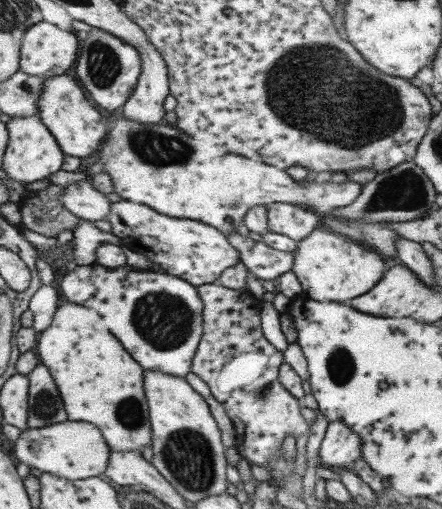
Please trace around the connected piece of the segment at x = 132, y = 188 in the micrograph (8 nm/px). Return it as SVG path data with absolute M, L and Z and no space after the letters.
M118 117L112 123L112 133L104 143L98 163L103 163L105 171L112 177L114 192L122 199L134 203L148 204L164 215L176 216L182 219L193 219L213 224L225 234L231 232L243 223L247 213L256 206L269 207L273 203L291 203L304 206L318 213L323 218L332 210L339 207L351 206L364 193L364 185L358 182L332 183L332 181L318 184L315 181L303 183L294 181L286 171L268 163L258 163L251 158L228 153L222 157L222 149L208 147L204 141L198 141L192 136L184 134L179 128L174 129L167 123L154 125L152 123L138 123L136 120Z

